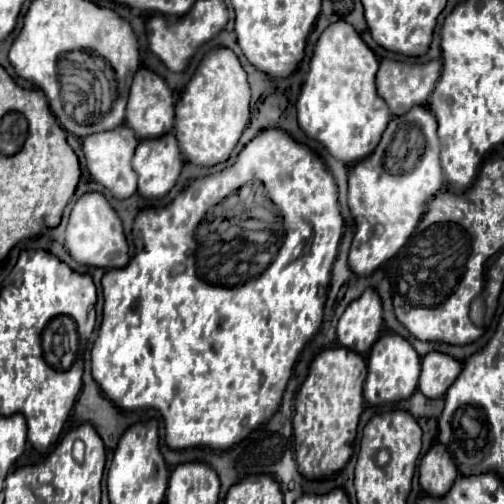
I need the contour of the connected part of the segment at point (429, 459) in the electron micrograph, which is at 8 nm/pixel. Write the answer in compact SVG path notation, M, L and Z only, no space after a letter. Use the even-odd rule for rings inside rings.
M435 441L419 465L419 483L425 493L441 497L457 479L457 465L447 449Z

